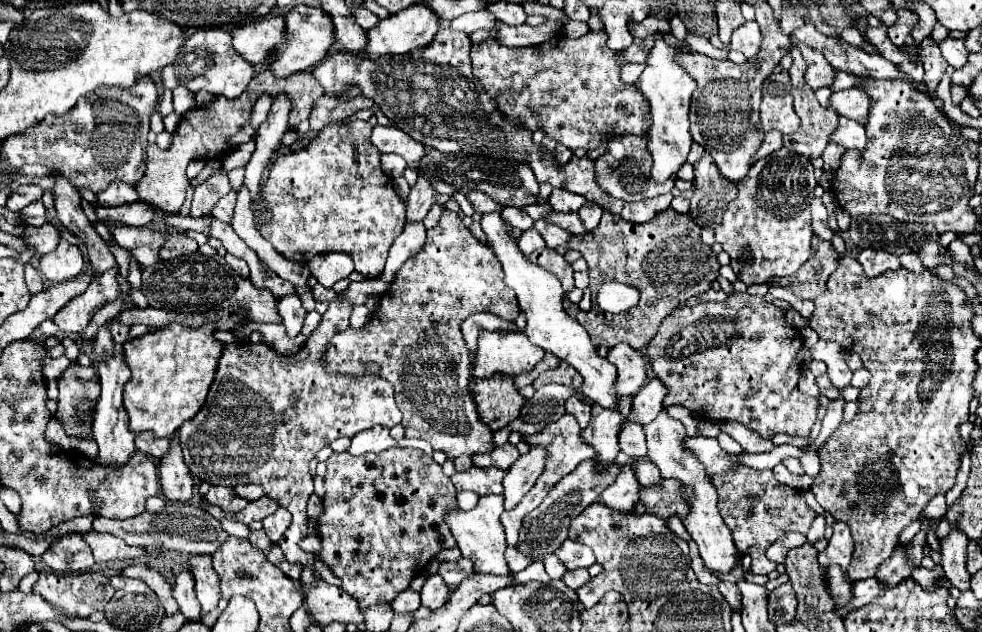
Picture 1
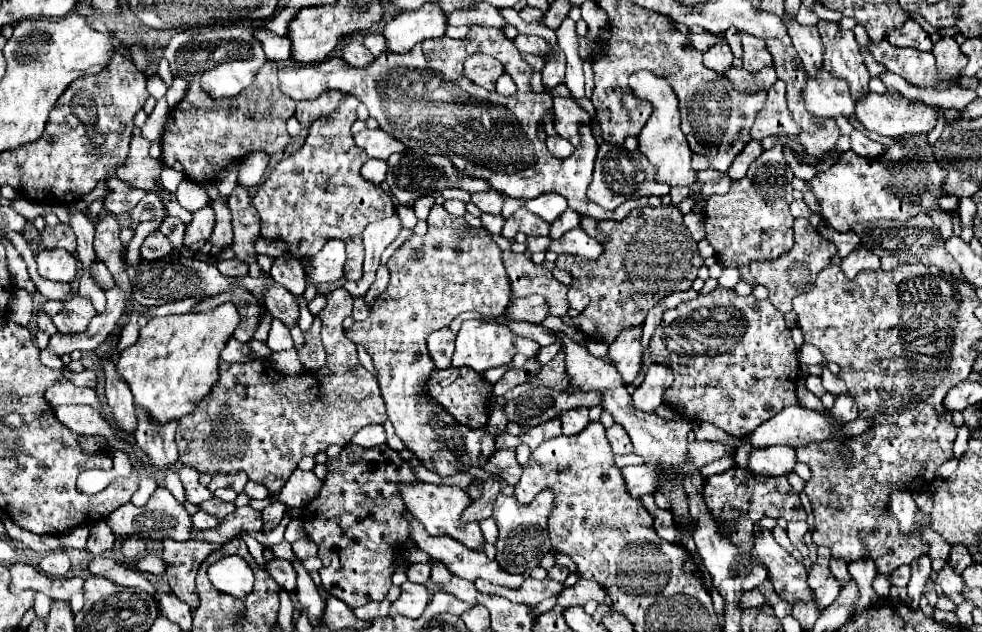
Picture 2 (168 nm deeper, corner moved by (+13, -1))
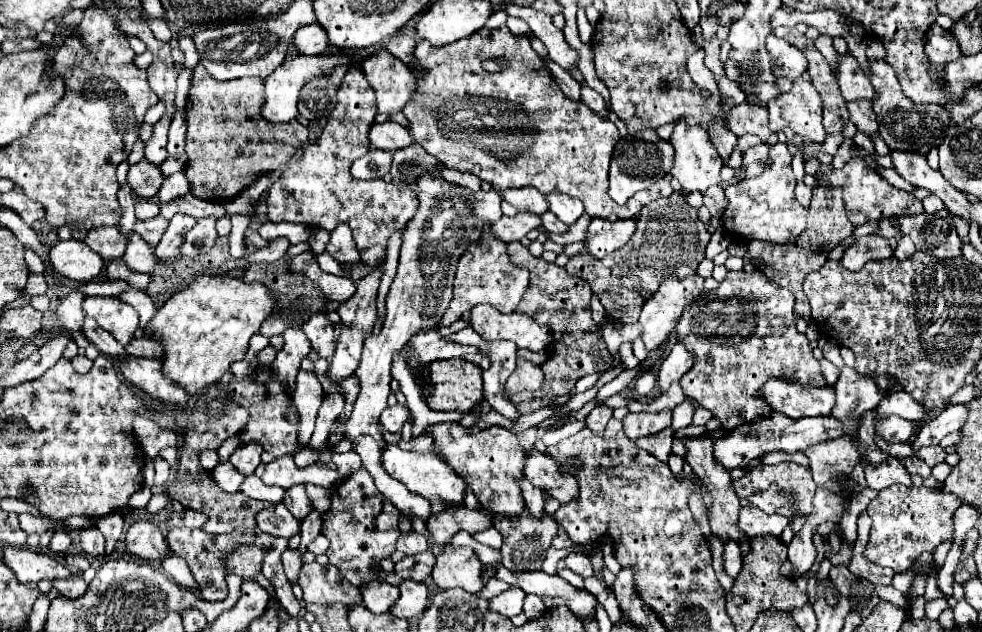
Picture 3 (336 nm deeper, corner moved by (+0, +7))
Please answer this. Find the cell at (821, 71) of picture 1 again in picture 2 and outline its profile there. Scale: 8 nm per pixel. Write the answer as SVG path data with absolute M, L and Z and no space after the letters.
M819 70L817 78L807 78L803 98L807 110L815 116L833 118L841 114L853 118L855 102L849 94L847 82L833 78L827 70Z

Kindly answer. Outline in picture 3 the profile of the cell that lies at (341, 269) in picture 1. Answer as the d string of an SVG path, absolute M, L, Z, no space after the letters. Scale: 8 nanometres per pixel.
M342 224L332 232L332 238L326 246L326 252L338 262L338 264L358 264L360 262L360 252L356 248L356 242L352 235L350 226Z

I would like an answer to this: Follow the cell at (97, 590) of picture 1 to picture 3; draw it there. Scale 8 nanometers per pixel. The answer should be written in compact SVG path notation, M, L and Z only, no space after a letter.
M6 548L4 562L14 570L18 582L22 584L72 576L72 570L68 566L62 566L44 552L34 552L28 548Z

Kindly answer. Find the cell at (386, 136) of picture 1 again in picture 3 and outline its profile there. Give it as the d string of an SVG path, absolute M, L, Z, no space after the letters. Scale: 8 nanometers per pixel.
M388 120L388 122L374 122L374 126L370 128L370 144L378 150L388 150L388 152L396 152L400 148L406 148L412 144L412 136L410 132Z

